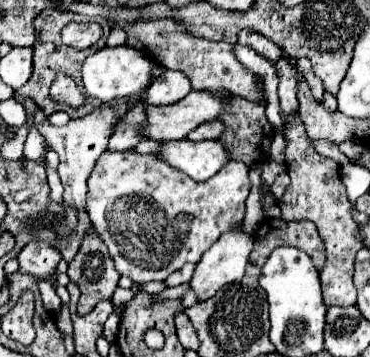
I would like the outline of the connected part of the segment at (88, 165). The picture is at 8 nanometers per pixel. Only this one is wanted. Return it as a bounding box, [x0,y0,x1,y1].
[21,91,145,209]

